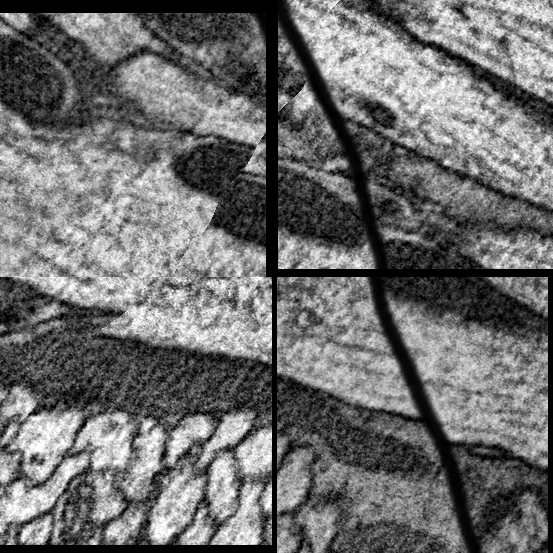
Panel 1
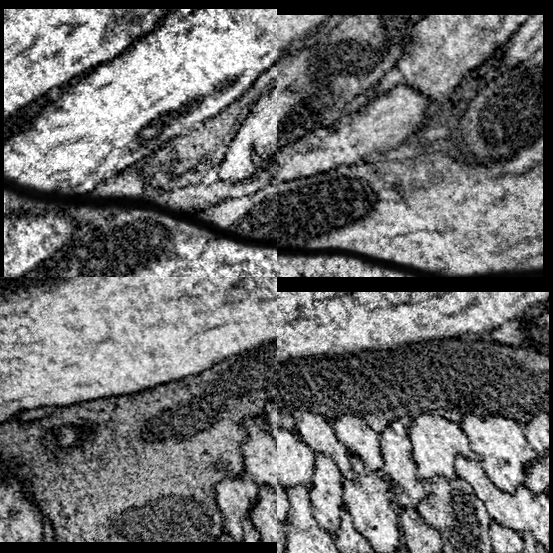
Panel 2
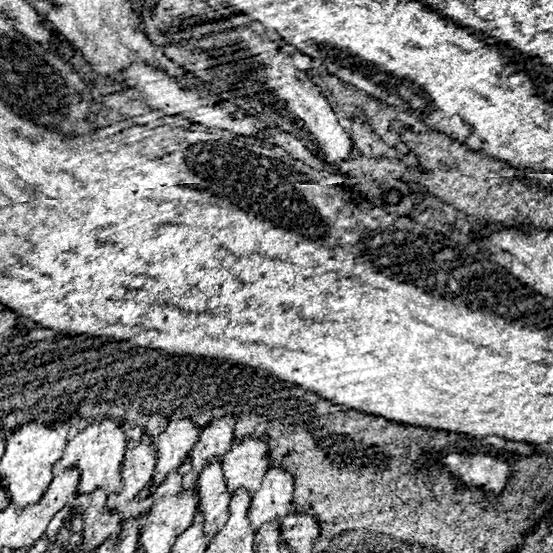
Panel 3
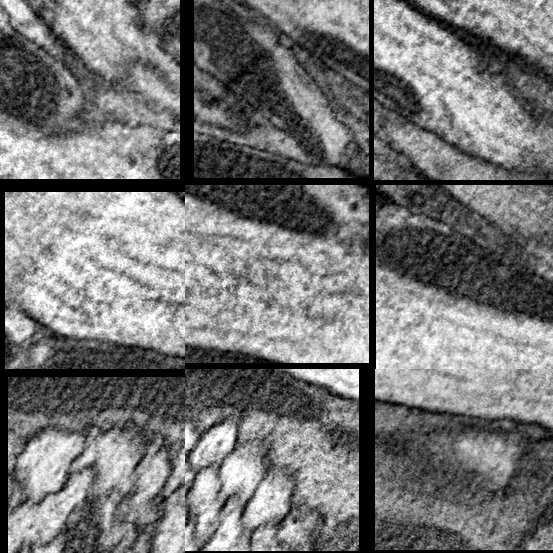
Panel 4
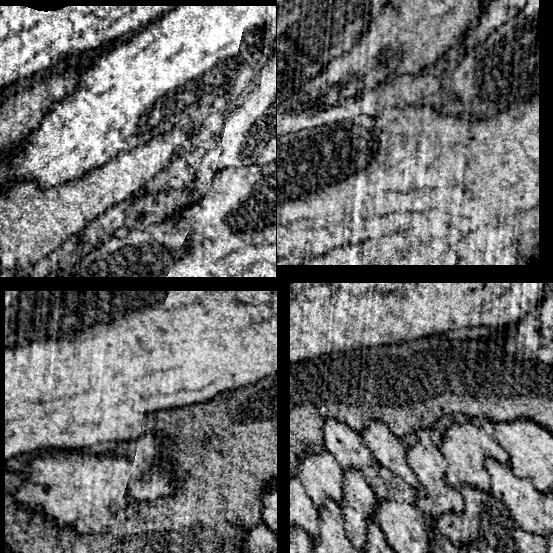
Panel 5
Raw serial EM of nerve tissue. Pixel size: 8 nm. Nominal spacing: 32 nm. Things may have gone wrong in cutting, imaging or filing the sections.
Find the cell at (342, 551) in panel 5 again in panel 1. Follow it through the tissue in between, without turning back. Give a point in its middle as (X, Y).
(240, 537)

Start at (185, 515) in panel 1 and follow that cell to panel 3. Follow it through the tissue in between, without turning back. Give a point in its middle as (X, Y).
(169, 517)

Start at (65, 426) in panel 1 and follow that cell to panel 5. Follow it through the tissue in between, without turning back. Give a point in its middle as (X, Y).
(536, 454)

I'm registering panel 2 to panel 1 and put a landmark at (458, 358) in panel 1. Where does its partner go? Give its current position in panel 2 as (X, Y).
(62, 319)

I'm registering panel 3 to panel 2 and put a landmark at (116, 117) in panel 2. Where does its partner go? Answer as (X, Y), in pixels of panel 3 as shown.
(456, 84)

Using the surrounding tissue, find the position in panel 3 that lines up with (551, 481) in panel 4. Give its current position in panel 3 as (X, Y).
(543, 498)

